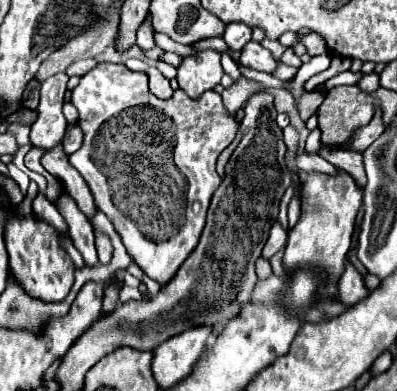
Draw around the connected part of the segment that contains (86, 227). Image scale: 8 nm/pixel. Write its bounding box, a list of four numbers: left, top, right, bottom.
[58,190,98,266]

